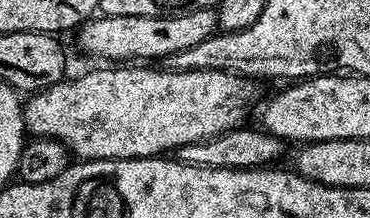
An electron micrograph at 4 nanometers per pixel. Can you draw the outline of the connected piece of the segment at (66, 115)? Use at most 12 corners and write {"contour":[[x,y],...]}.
{"contour":[[105,65],[30,94],[30,136],[152,159],[242,126],[252,78]]}

